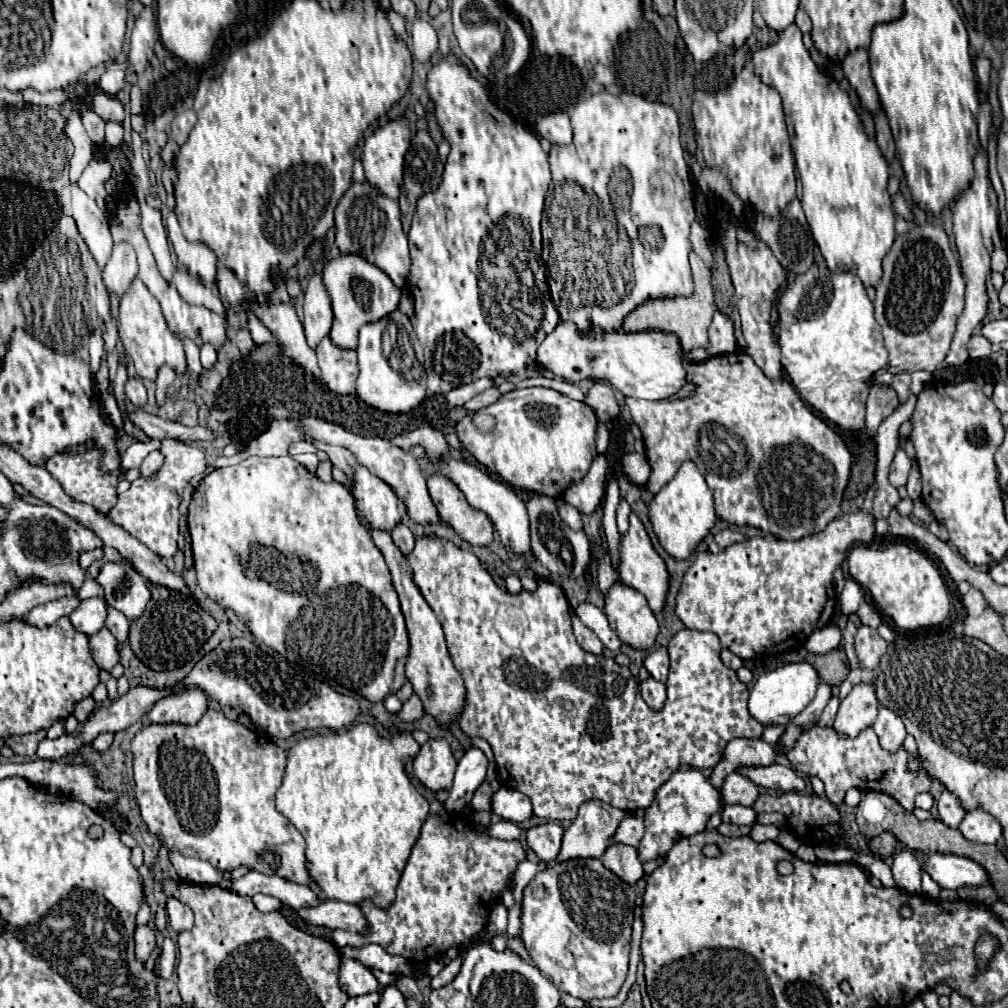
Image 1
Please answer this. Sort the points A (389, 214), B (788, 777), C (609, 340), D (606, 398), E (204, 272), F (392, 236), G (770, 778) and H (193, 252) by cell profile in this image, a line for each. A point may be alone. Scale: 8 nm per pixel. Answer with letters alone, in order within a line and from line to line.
A F
B G
C
D
E H

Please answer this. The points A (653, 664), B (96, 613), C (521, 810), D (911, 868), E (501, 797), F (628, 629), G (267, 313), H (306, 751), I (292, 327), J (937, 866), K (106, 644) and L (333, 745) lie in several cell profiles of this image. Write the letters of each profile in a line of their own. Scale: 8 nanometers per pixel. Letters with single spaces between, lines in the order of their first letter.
A
B
C E
D
F
G I
H L
J
K

